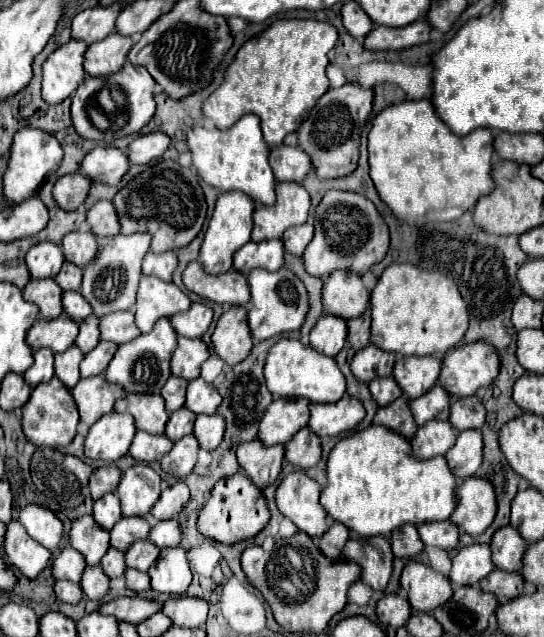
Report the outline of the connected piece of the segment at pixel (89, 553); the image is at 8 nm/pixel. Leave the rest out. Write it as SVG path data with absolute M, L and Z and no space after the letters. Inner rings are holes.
M93 516L77 518L73 522L73 526L71 526L71 532L69 532L71 546L85 556L89 566L97 566L99 564L99 560L103 558L103 554L109 548L109 538L111 538L109 530L99 528L95 524Z

